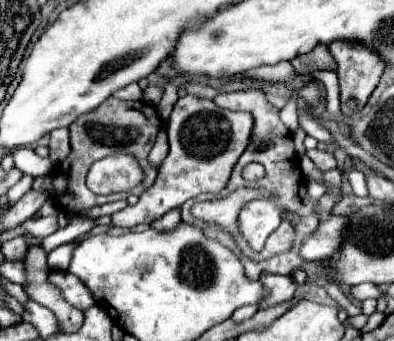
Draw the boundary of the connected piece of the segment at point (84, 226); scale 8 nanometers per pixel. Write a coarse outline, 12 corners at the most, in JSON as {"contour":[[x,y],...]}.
{"contour":[[72,216],[66,228],[42,240],[46,252],[90,232],[92,218]]}

